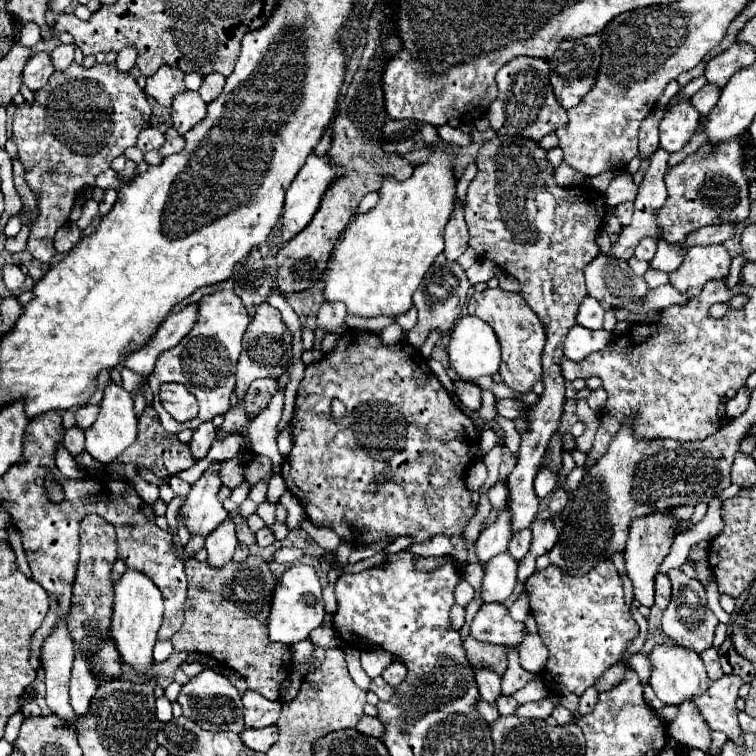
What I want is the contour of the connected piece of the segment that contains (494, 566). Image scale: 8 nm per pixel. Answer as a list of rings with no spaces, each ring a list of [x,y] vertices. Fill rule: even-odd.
[[[509,552],[497,554],[485,564],[485,578],[481,596],[485,602],[505,602],[513,590],[515,590],[515,574],[517,574],[517,562],[513,562],[513,556]]]

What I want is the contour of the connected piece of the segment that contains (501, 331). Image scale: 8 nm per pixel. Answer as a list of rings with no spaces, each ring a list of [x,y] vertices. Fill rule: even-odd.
[[[485,288],[483,292],[475,292],[467,304],[469,314],[485,320],[497,334],[501,344],[501,382],[511,390],[527,394],[533,390],[533,382],[543,378],[543,346],[545,346],[545,328],[541,320],[529,310],[527,302],[517,292],[507,292],[501,288]]]

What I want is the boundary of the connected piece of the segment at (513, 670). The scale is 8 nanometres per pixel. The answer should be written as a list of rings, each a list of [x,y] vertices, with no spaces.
[[[511,650],[509,652],[509,666],[507,666],[507,672],[503,674],[503,692],[501,694],[515,694],[515,690],[523,688],[527,682],[531,682],[535,678],[533,672],[527,672],[525,668],[521,668],[519,664],[519,652],[517,650]]]

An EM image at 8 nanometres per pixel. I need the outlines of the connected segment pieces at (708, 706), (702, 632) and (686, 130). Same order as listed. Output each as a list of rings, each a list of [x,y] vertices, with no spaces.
[[[725,674],[723,678],[713,680],[705,690],[705,694],[693,698],[693,704],[701,710],[707,726],[725,732],[737,744],[743,742],[741,728],[737,722],[737,706],[735,706],[741,684],[743,684],[741,676]]]
[[[681,568],[669,570],[667,576],[671,578],[671,584],[673,584],[673,596],[671,596],[669,606],[663,612],[663,620],[661,620],[665,634],[669,638],[673,638],[675,644],[689,646],[695,652],[707,650],[711,646],[711,642],[713,642],[715,626],[719,624],[719,620],[717,620],[717,616],[711,612],[711,608],[707,604],[707,596],[705,596],[703,584],[691,580]]]
[[[683,100],[667,110],[665,118],[659,124],[661,148],[665,148],[667,152],[679,152],[695,134],[699,118],[701,114],[693,106],[689,106],[689,100]]]

